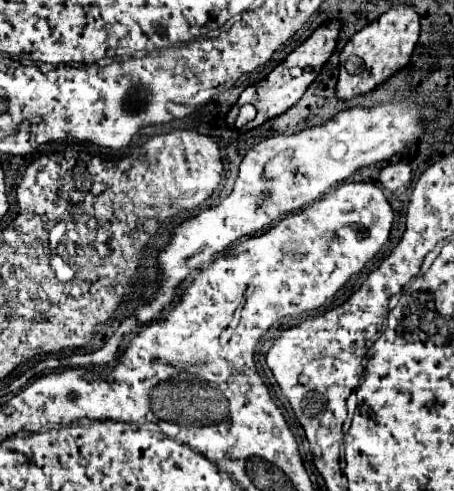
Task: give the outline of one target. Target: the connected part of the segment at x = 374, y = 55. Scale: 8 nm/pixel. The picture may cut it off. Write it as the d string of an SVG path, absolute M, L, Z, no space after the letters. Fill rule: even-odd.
M394 5L374 23L358 31L340 53L340 77L336 85L336 97L348 101L356 95L366 95L378 85L386 83L394 73L408 65L414 45L420 35L420 17L412 5Z

